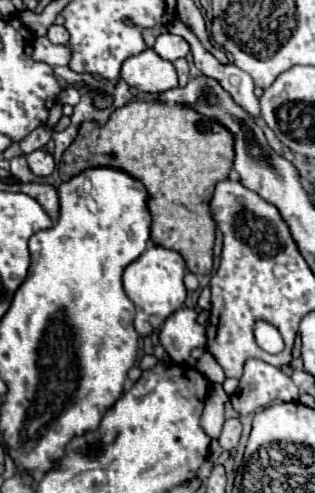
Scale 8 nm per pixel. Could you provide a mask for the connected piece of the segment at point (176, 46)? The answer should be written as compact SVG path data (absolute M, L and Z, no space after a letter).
M163 33L163 35L157 37L157 43L153 45L153 51L157 51L163 59L175 61L179 57L185 57L191 51L191 47L183 37L173 35L173 33Z

